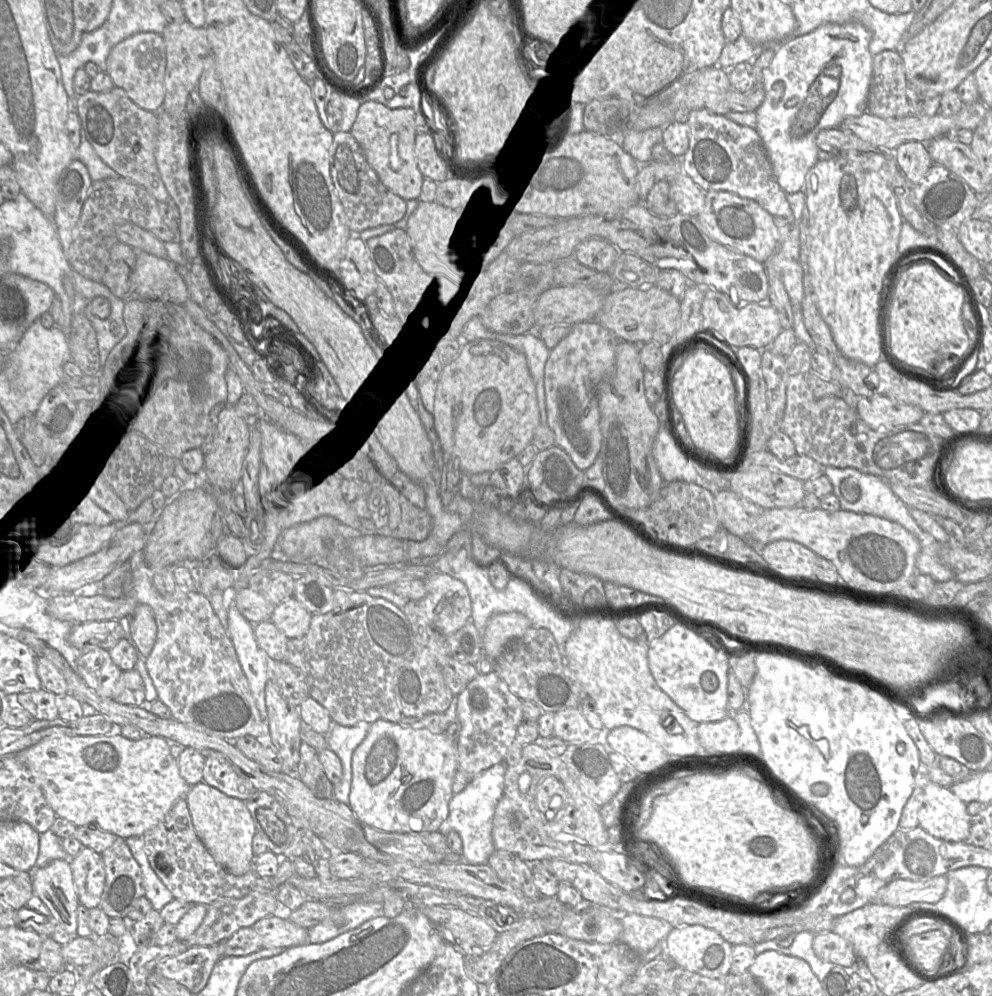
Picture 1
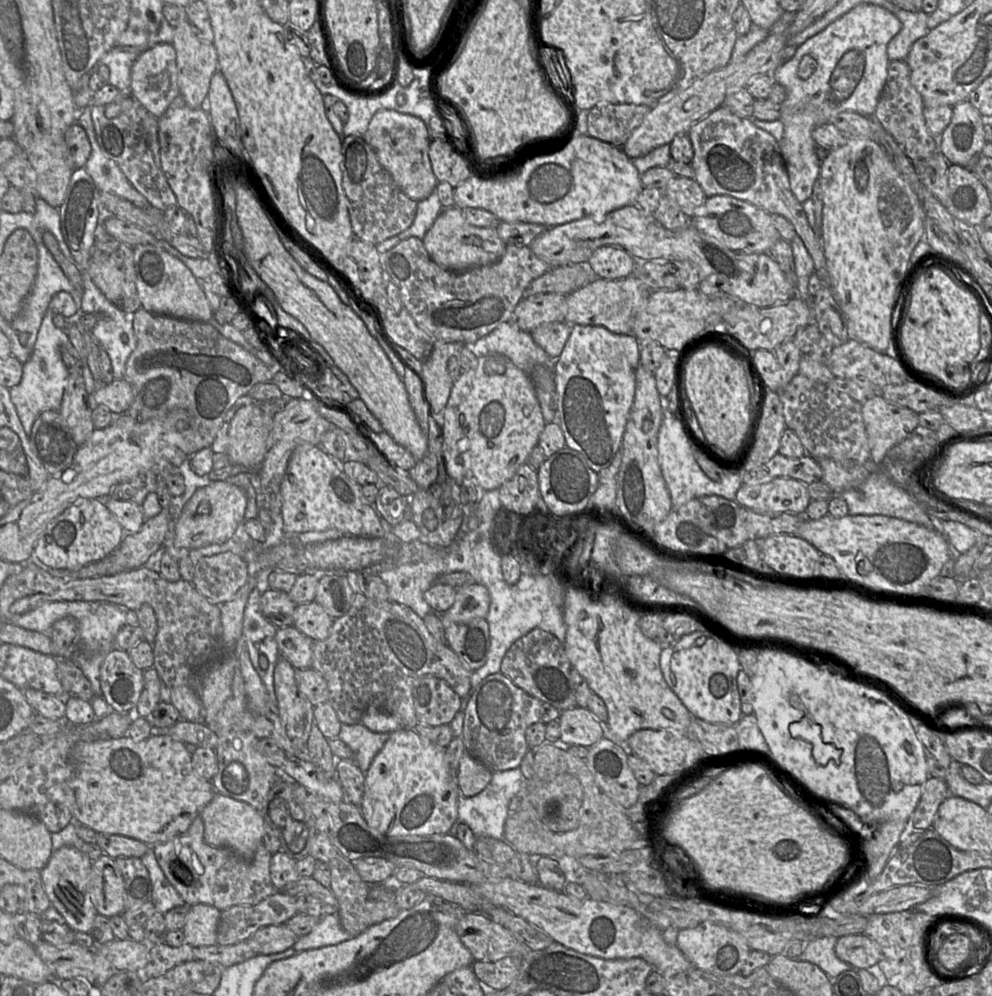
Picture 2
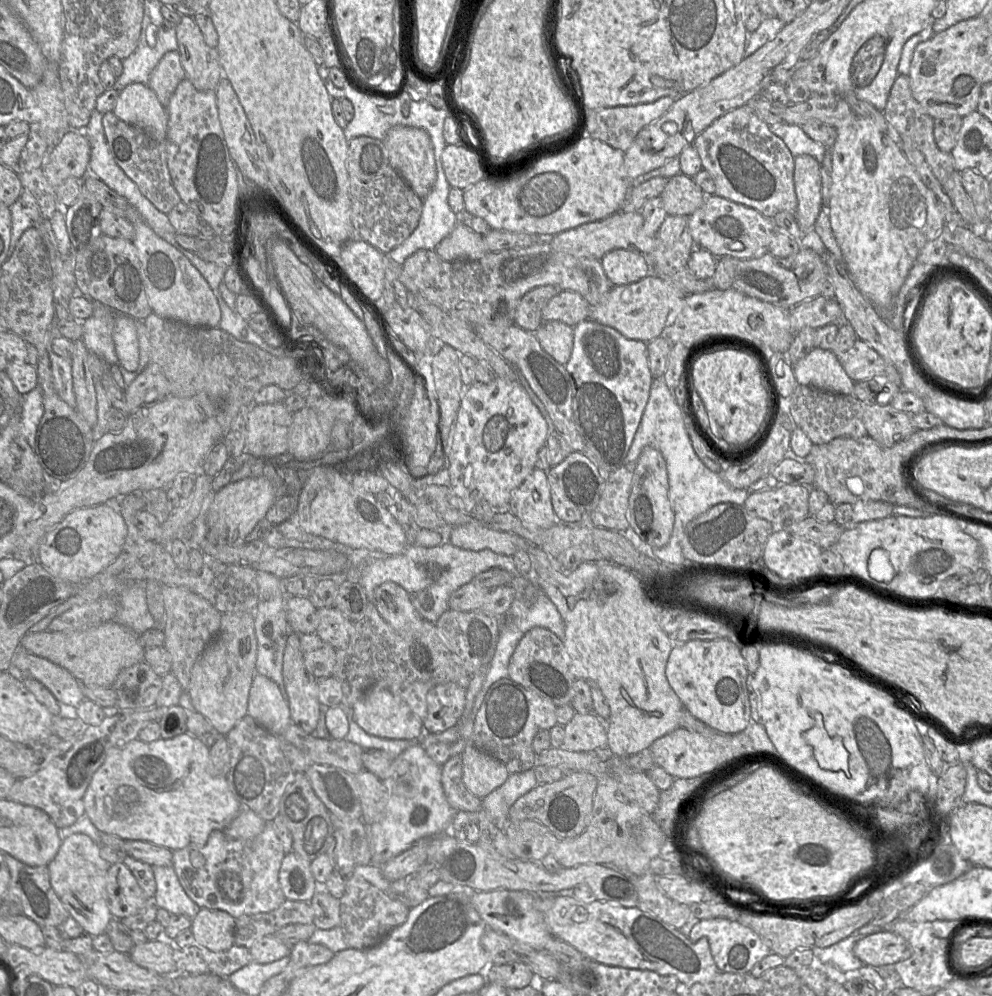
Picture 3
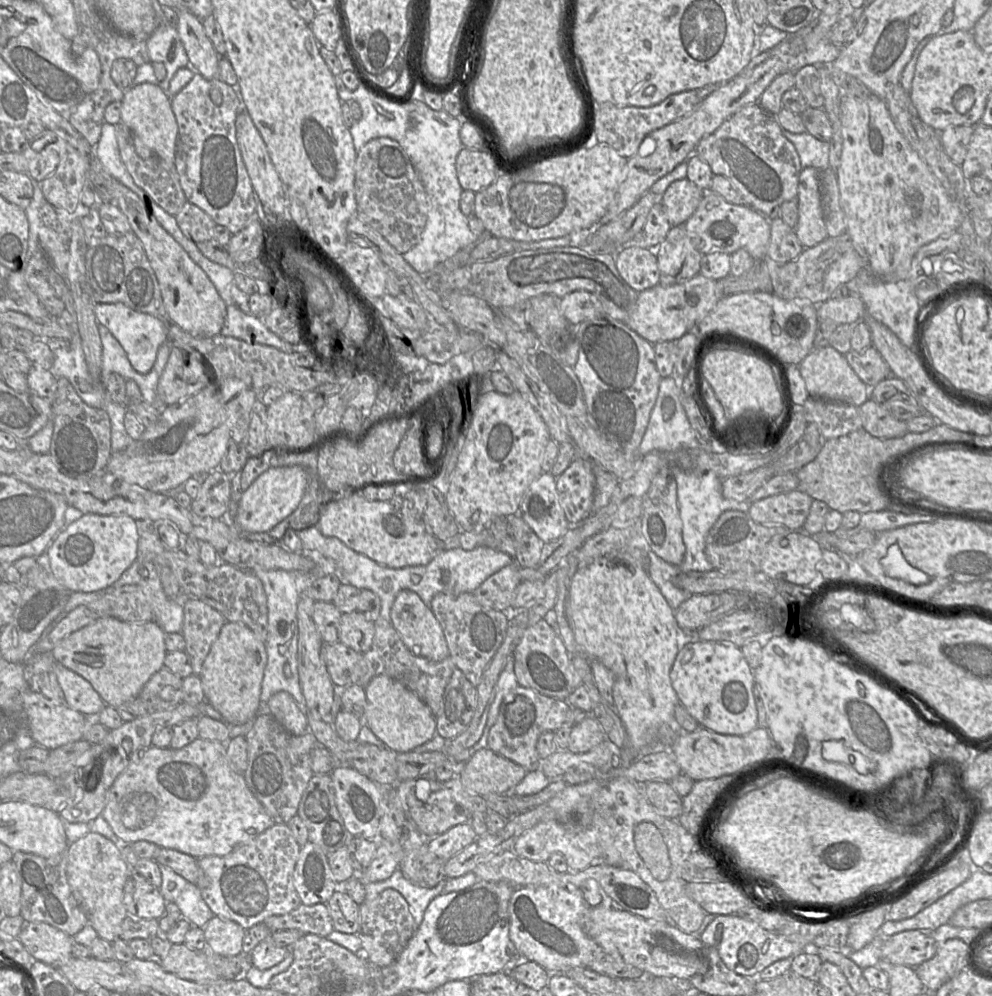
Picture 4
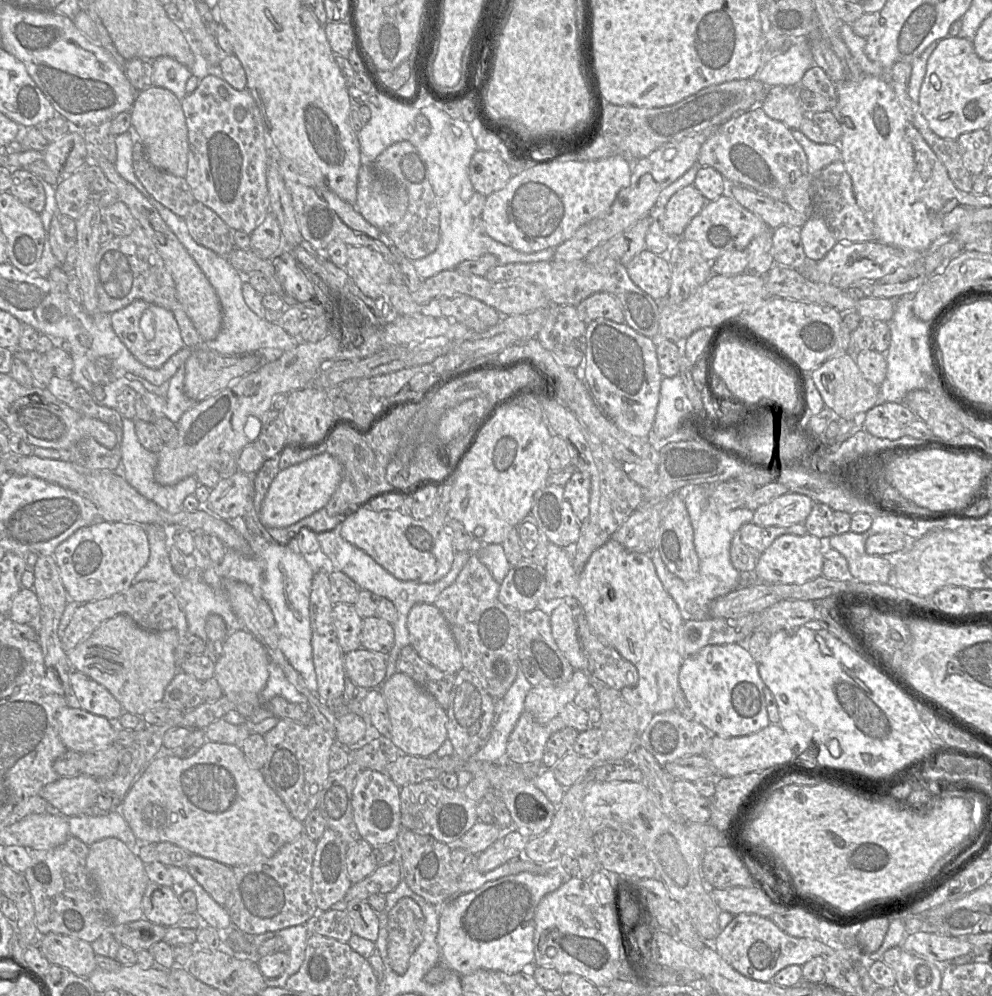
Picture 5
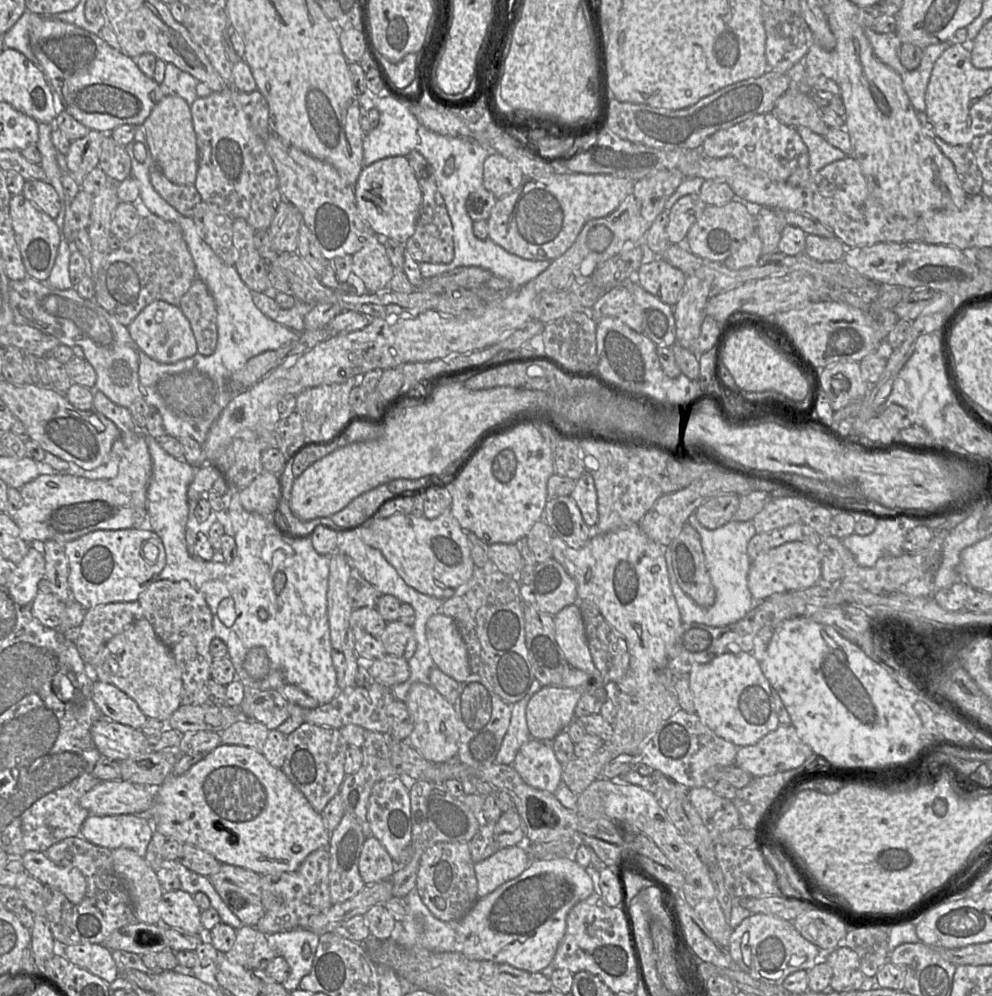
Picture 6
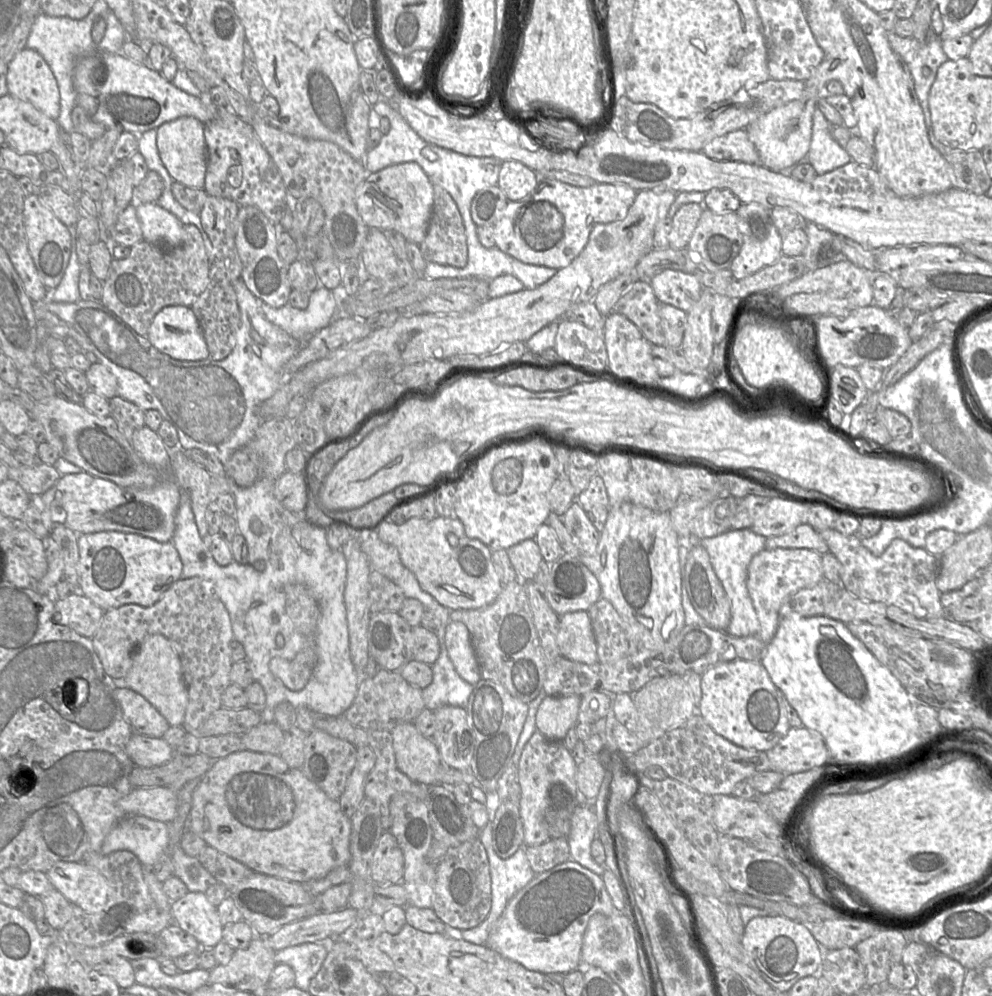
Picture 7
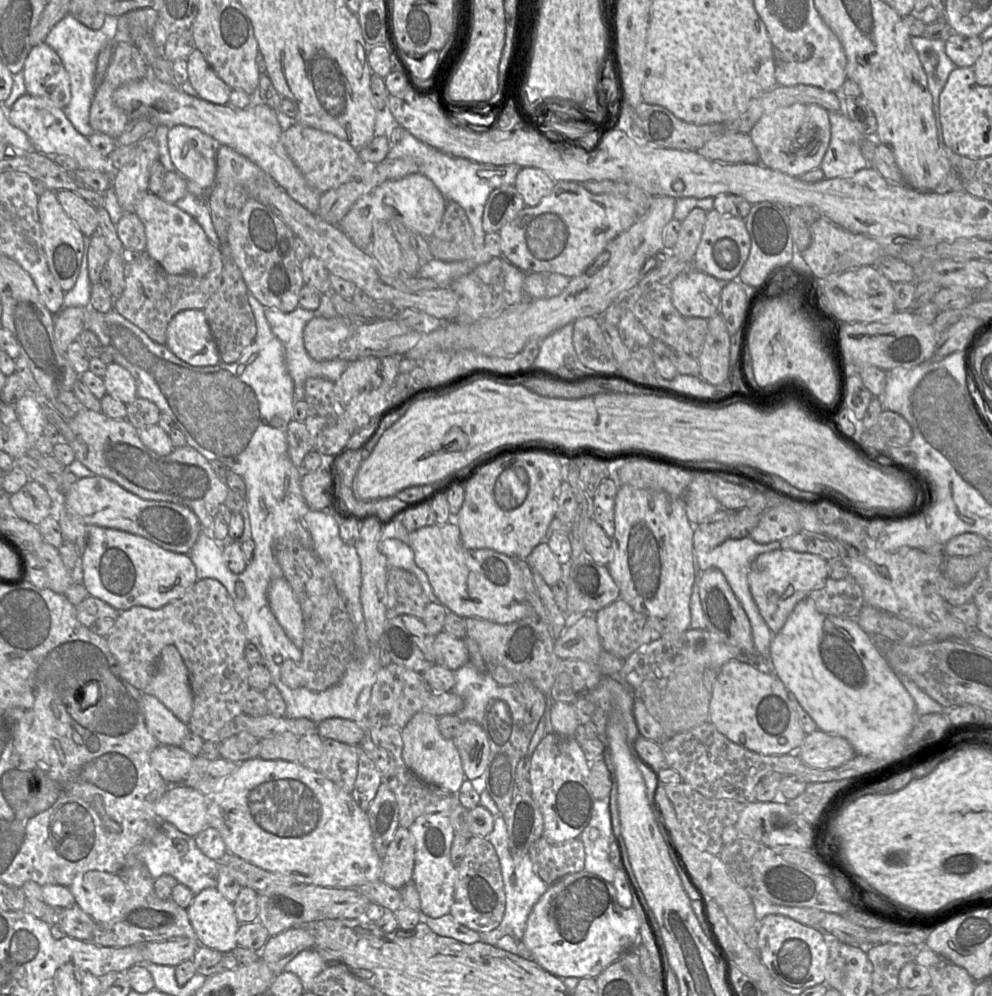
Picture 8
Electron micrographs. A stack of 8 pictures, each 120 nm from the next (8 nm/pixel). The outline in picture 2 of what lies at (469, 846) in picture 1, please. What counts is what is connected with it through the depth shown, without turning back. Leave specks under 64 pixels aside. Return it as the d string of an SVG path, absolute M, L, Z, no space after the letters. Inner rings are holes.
M519 768L492 772L491 781L485 789L475 796L459 799L456 822L461 821L462 824L466 824L476 838L488 836L503 840L509 803L520 791L524 781L525 778Z

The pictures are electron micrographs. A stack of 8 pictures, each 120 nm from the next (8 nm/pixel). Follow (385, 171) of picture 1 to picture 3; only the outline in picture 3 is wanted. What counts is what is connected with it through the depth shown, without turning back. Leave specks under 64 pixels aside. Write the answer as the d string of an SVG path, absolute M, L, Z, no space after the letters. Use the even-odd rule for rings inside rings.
M395 126L382 141L388 150L391 165L424 199L437 176L434 148L428 132L422 128Z

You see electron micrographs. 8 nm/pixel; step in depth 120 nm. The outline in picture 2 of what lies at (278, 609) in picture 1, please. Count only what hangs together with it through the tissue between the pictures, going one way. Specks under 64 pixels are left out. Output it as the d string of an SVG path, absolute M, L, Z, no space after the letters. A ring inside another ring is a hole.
M315 601L297 605L293 619L293 626L313 641L326 639L334 621Z

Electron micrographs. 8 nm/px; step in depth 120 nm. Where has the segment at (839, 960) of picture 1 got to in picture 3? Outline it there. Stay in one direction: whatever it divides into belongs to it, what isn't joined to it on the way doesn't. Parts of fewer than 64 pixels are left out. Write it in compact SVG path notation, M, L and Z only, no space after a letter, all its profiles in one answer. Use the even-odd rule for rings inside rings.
M882 930L860 938L853 948L854 955L865 965L893 965L909 957L907 941L891 930Z

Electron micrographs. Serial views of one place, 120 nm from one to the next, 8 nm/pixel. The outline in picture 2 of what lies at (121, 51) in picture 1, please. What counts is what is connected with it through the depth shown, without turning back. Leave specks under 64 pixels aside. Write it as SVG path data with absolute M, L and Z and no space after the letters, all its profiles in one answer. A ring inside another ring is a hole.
M158 43L139 55L131 68L130 94L147 111L159 118L180 94L176 51L172 44Z

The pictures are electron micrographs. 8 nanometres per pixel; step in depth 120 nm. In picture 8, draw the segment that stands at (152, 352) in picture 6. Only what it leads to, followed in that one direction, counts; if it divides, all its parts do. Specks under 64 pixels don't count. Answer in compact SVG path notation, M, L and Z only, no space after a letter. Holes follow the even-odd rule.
M186 309L177 313L169 322L166 335L165 346L192 366L211 366L221 361L202 310Z

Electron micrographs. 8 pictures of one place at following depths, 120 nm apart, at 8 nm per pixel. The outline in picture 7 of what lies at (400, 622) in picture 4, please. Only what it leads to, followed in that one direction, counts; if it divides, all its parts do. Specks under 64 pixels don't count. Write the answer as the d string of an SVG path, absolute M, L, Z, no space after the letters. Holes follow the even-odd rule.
M459 621L445 627L443 647L458 675L471 685L482 679L468 628Z

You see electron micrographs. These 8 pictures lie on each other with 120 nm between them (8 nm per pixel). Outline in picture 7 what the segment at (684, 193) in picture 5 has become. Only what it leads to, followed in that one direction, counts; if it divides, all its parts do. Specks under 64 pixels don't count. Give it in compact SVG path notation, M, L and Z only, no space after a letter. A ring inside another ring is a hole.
M688 203L683 205L672 218L672 230L669 234L670 247L685 249L692 238L703 212L703 205Z

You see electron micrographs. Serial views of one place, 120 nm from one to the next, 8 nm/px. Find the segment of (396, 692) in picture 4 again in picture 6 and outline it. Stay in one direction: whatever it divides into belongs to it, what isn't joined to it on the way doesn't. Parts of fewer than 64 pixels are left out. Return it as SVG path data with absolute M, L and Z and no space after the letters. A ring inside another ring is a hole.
M414 683L402 701L413 721L413 730L406 739L423 758L434 763L456 760L459 749L459 723L453 704L449 703L431 685Z

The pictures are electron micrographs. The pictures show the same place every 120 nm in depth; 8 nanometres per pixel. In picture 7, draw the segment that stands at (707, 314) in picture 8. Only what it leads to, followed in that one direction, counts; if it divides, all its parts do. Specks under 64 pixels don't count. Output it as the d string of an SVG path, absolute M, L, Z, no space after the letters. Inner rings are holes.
M666 269L650 280L660 303L669 304L685 312L699 300L703 292L700 281L691 274Z

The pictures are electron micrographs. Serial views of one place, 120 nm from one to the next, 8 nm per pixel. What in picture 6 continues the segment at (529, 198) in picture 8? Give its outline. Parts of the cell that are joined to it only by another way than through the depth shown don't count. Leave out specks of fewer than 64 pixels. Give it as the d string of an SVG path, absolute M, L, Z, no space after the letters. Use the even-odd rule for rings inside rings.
M491 152L483 165L483 186L497 199L512 193L524 179L521 169L500 153Z

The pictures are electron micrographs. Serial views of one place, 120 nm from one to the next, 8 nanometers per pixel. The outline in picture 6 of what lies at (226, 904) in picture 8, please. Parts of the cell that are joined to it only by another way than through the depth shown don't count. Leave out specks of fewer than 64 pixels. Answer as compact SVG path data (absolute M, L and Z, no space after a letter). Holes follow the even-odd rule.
M183 890L164 891L158 904L158 912L160 923L165 927L184 930L191 934L205 935L200 920L202 910L195 903L193 895Z

